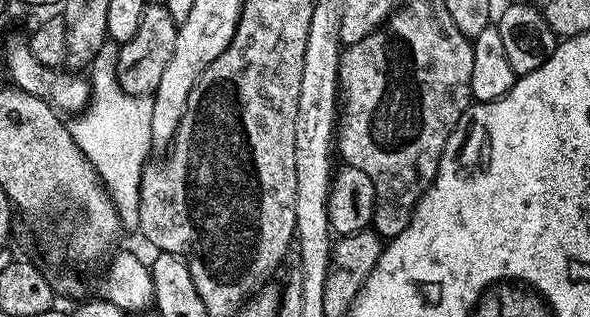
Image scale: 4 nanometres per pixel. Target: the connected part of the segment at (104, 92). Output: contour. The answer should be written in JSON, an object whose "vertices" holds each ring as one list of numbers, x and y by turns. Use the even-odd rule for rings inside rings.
{"vertices":[[107,42,89,65,90,103,70,121,73,142,97,170,124,229,139,227,139,190,143,166,152,151,153,102,151,96,134,96,121,90,115,74,116,45]]}

